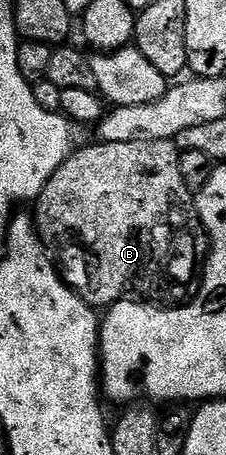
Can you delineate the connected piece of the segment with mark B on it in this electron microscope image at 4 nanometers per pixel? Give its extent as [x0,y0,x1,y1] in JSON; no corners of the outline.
[34,140,203,310]

